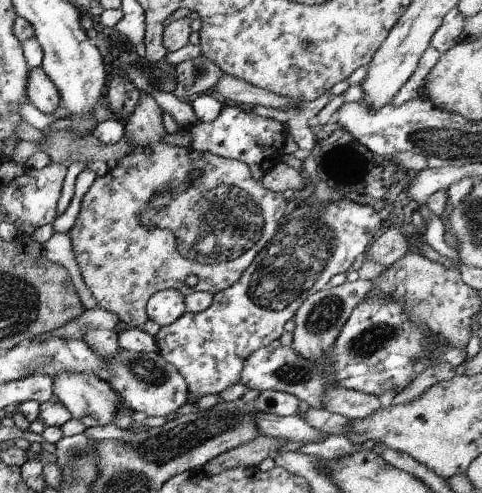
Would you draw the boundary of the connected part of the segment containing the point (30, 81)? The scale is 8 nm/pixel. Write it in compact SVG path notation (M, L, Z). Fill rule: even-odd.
M41 67L29 69L24 94L27 102L45 114L53 112L61 105L58 90Z

